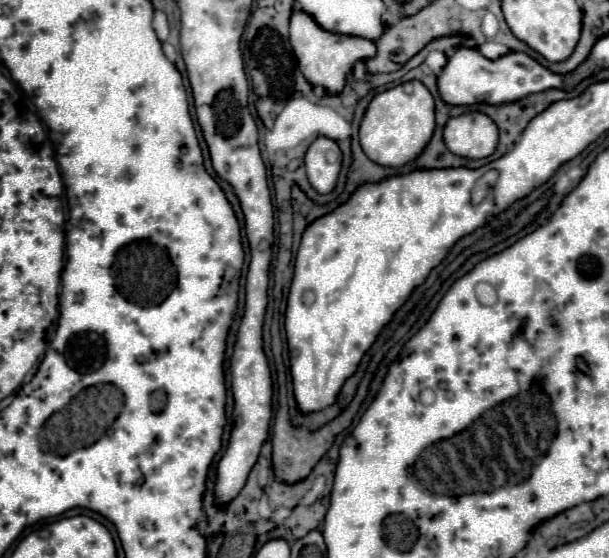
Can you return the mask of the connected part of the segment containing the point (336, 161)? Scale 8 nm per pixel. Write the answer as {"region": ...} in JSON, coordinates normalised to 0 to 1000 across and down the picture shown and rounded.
{"region":[[[521,246],[501,274],[501,303],[511,332],[524,346],[540,346],[560,303],[560,267],[553,256],[540,246]]]}

